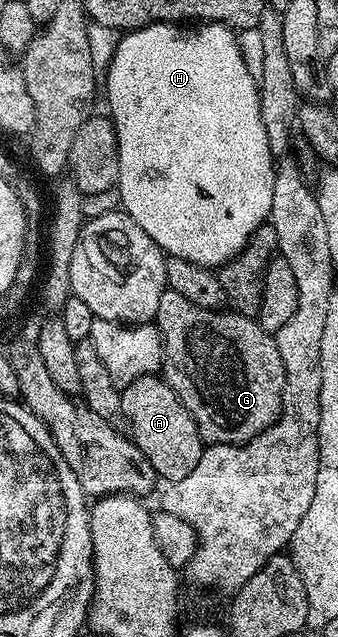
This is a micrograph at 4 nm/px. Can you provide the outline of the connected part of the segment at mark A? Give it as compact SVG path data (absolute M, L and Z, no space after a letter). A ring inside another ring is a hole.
M147 374L123 387L120 392L120 412L123 421L128 421L127 429L132 441L142 456L150 460L157 476L167 478L166 482L171 484L194 472L194 464L198 464L204 455L206 443L194 424L194 416L190 416L174 388L170 388L163 377Z

